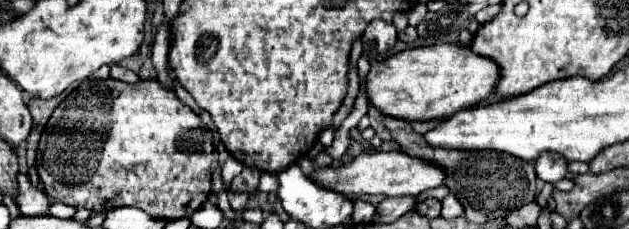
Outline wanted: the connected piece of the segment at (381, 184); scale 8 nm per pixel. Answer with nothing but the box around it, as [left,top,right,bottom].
[310,150,446,198]

